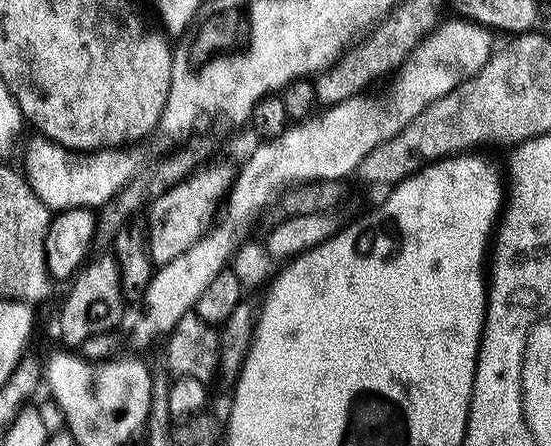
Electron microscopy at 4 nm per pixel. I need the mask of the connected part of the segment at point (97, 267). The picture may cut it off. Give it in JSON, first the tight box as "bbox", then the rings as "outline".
{"bbox":[58,257,128,347],"outline":[[[110,257],[89,260],[73,278],[69,286],[71,289],[67,291],[66,298],[62,301],[62,310],[58,313],[58,333],[66,344],[63,346],[79,347],[89,336],[119,328],[122,308],[128,304],[128,298],[122,291],[122,270],[119,262],[114,262],[115,258]]]}

